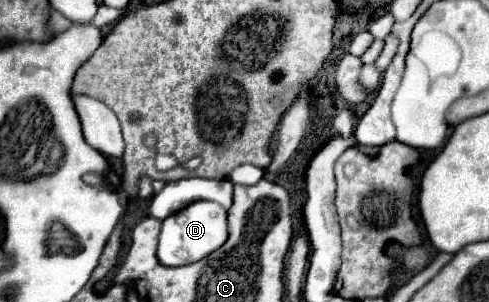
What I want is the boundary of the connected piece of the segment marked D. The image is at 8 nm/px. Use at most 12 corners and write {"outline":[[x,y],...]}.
{"outline":[[194,202],[162,222],[158,262],[184,266],[228,238],[226,210]]}

